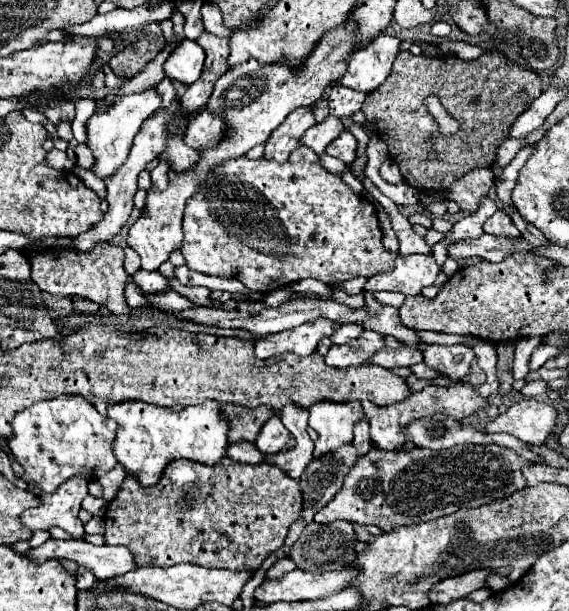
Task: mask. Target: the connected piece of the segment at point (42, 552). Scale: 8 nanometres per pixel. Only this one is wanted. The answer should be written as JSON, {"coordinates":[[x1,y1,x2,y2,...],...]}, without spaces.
{"coordinates":[[49,540,39,548,29,550,27,554,35,562,43,560,73,560,79,566,89,568,97,580,107,580,111,576,121,576,137,568,131,552,123,546,93,546,85,540]]}

